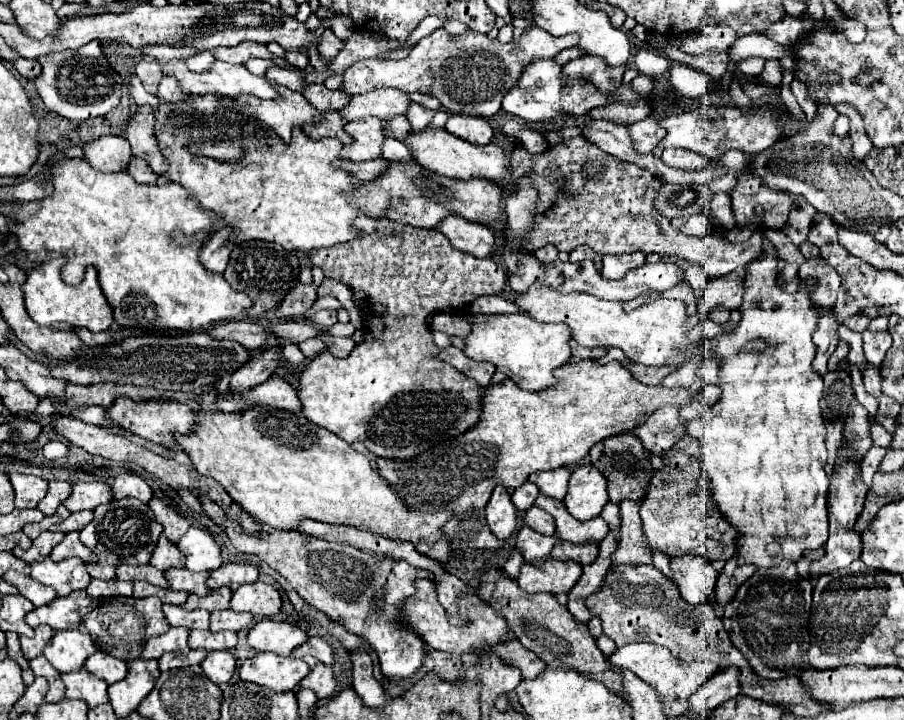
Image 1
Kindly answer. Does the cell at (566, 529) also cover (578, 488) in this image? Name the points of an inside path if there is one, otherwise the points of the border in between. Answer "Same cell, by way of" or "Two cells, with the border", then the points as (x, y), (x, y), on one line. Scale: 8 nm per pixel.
Two cells, with the border (563, 501), (563, 503), (566, 505), (566, 508), (568, 509), (568, 512), (570, 512), (570, 514), (574, 516), (576, 520), (588, 521), (600, 515)

